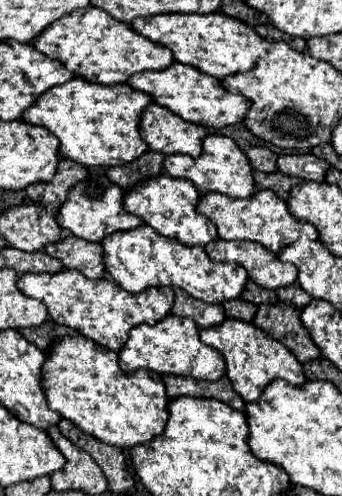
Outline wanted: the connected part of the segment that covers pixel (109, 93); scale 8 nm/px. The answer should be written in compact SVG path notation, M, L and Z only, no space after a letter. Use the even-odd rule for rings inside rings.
M74 77L40 95L38 101L24 111L22 121L42 125L58 137L60 157L72 159L84 167L114 167L132 163L132 159L138 159L148 149L138 131L140 113L148 103L152 103L148 95L134 91L126 83L100 85Z

